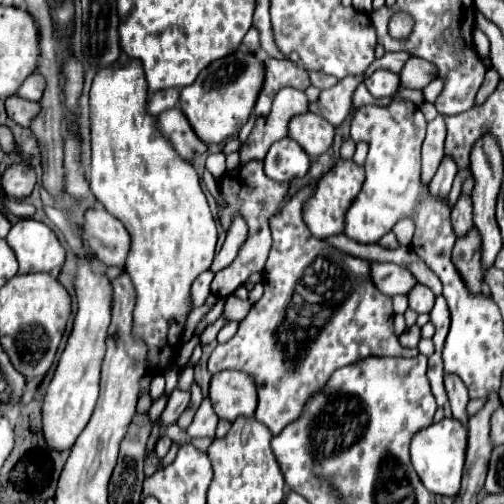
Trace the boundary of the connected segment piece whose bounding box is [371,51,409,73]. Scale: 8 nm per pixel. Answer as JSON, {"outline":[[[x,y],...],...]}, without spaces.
{"outline":[[[399,51],[399,53],[385,53],[381,59],[375,59],[371,65],[377,65],[377,67],[383,67],[383,69],[389,69],[393,73],[399,73],[403,63],[409,59],[409,53],[405,51]]]}

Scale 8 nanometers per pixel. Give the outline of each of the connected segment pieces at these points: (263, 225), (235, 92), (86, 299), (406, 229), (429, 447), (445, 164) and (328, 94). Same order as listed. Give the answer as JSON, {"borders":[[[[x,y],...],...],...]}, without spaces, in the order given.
{"borders":[[[[247,161],[247,163],[241,163],[237,169],[225,171],[219,177],[217,189],[219,189],[219,195],[223,197],[223,203],[217,203],[217,213],[219,213],[219,221],[221,221],[223,229],[229,231],[235,215],[241,215],[249,225],[249,237],[247,237],[245,245],[241,247],[239,255],[235,257],[235,261],[229,267],[217,271],[213,277],[213,283],[211,283],[211,293],[215,297],[229,297],[229,295],[233,295],[233,291],[239,285],[243,285],[249,279],[251,273],[263,271],[267,253],[271,249],[269,217],[273,217],[279,211],[279,205],[285,201],[289,183],[277,183],[277,181],[269,179],[263,173],[263,161]]],[[[241,47],[239,51],[235,51],[235,55],[213,61],[207,69],[203,69],[195,83],[181,91],[179,109],[183,111],[195,135],[203,143],[219,145],[227,137],[237,135],[239,129],[247,123],[261,85],[263,85],[263,61]]],[[[79,261],[75,293],[77,293],[77,315],[75,315],[73,331],[67,339],[65,351],[61,353],[61,359],[57,363],[55,375],[49,383],[43,409],[41,409],[43,435],[47,445],[51,445],[55,451],[71,449],[93,413],[93,407],[97,403],[97,393],[99,393],[101,361],[105,355],[105,335],[111,321],[109,279],[93,275],[87,261]]],[[[405,217],[403,221],[397,221],[397,225],[393,229],[393,233],[399,239],[399,245],[409,245],[411,237],[413,237],[413,231],[415,231],[415,223],[409,217]]],[[[445,417],[417,433],[411,441],[411,461],[423,485],[435,495],[457,495],[467,451],[467,427],[455,417]]],[[[445,157],[433,177],[433,181],[429,183],[429,191],[433,193],[433,197],[447,197],[453,185],[453,179],[457,175],[457,167],[455,161],[451,157]]],[[[345,77],[335,87],[321,91],[319,99],[309,105],[309,111],[327,119],[331,125],[341,125],[351,111],[351,95],[363,77]]]]}

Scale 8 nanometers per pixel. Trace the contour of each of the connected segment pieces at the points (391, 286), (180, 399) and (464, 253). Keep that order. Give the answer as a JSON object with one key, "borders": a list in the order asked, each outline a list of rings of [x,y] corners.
{"borders":[[[[371,261],[371,279],[375,281],[375,287],[389,297],[409,293],[409,289],[417,283],[417,279],[401,265],[379,261]]],[[[175,389],[173,395],[171,395],[169,401],[167,401],[167,407],[165,407],[163,415],[161,415],[161,421],[163,421],[165,425],[175,423],[175,421],[179,419],[179,415],[185,411],[185,407],[189,405],[189,401],[191,401],[191,393],[189,393],[189,391],[179,391],[179,389]]],[[[471,229],[465,237],[455,241],[453,255],[451,255],[455,269],[459,269],[459,275],[463,277],[463,283],[467,285],[467,289],[471,289],[471,293],[481,291],[479,249],[481,249],[479,233],[475,229]]]]}

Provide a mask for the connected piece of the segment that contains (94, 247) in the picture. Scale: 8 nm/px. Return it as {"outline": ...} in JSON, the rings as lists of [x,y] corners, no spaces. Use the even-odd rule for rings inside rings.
{"outline":[[[91,207],[85,211],[83,243],[103,263],[123,267],[131,241],[119,219],[109,215],[103,207]]]}

